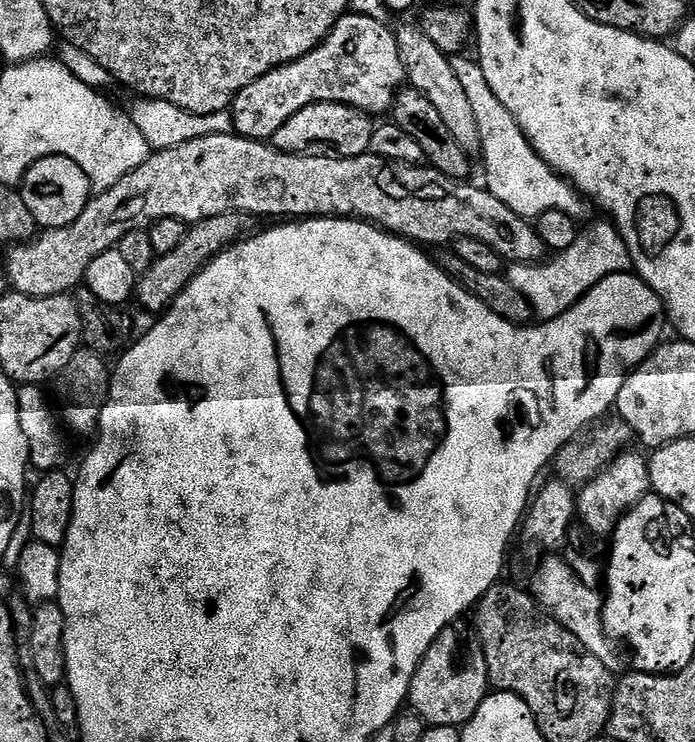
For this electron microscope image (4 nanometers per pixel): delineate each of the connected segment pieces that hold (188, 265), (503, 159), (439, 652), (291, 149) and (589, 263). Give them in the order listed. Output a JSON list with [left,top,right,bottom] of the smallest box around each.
[[134,212,253,313],[456,59,586,222],[406,622,489,726],[270,104,374,156],[506,219,633,321]]

